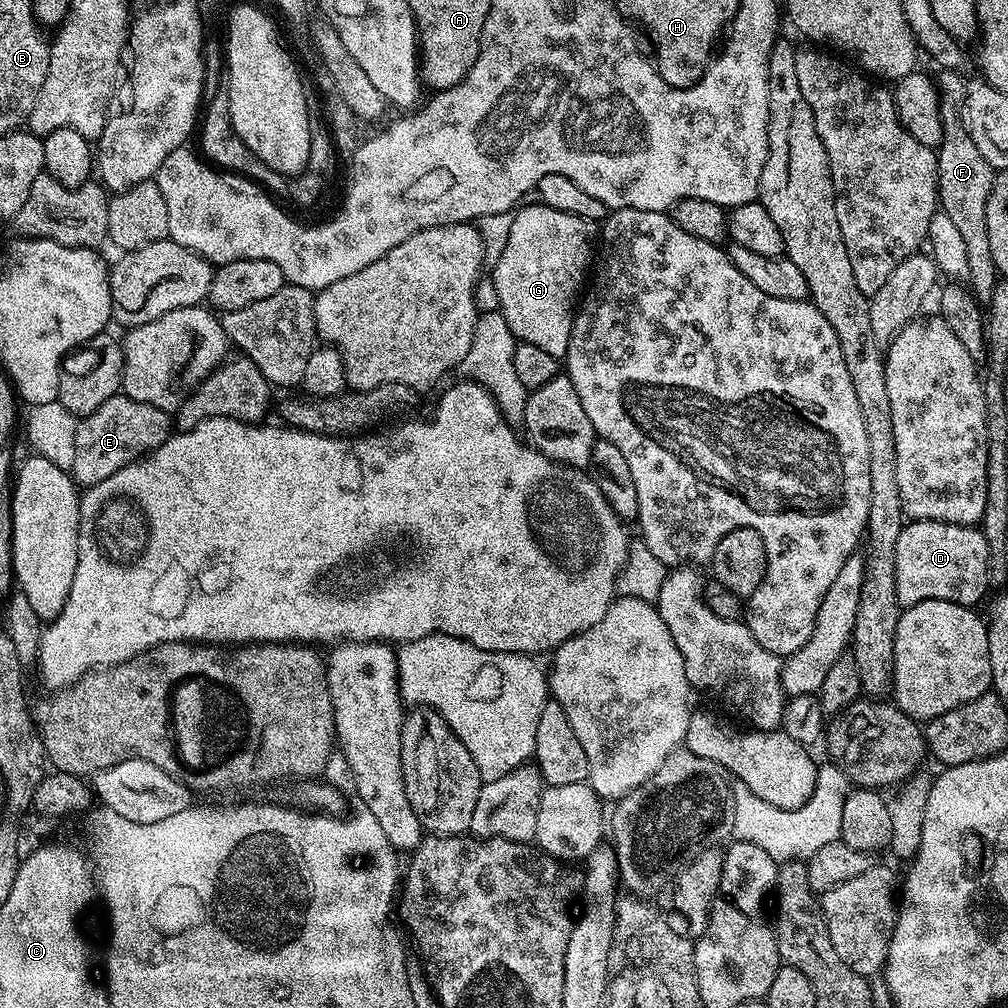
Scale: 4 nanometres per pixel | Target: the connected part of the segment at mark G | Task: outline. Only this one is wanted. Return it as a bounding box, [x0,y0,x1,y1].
[492,202,598,358]

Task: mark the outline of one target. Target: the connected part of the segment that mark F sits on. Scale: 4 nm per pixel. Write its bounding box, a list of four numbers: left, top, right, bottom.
[936,70,998,302]

